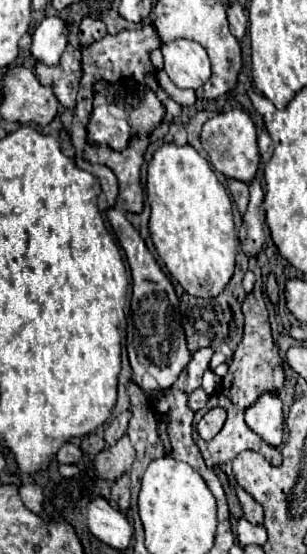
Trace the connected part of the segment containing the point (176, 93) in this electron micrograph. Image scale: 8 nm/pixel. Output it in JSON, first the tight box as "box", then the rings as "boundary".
{"box":[157,69,195,107],"boundary":[[[163,69],[157,71],[157,79],[159,79],[159,83],[165,87],[165,91],[171,95],[171,99],[177,101],[179,105],[191,107],[191,105],[195,103],[195,91],[193,91],[193,89],[181,89],[181,87],[177,87],[177,85],[167,77],[167,73],[165,73]]]}

